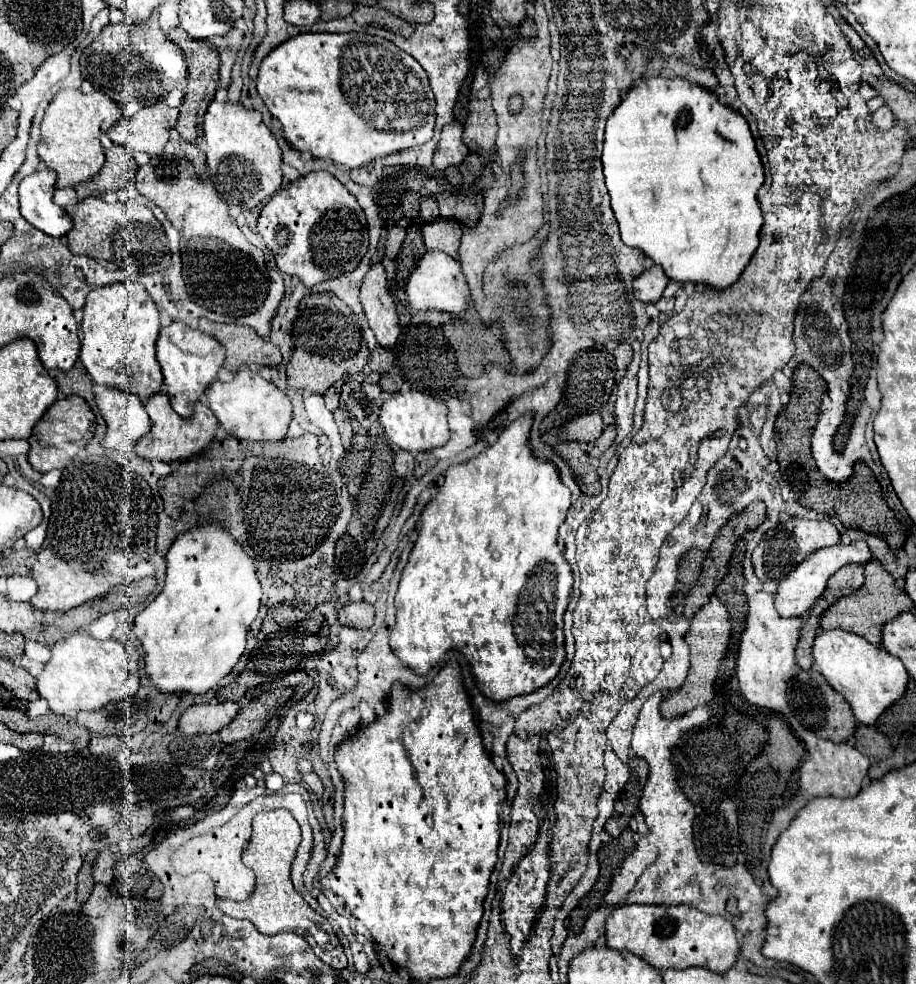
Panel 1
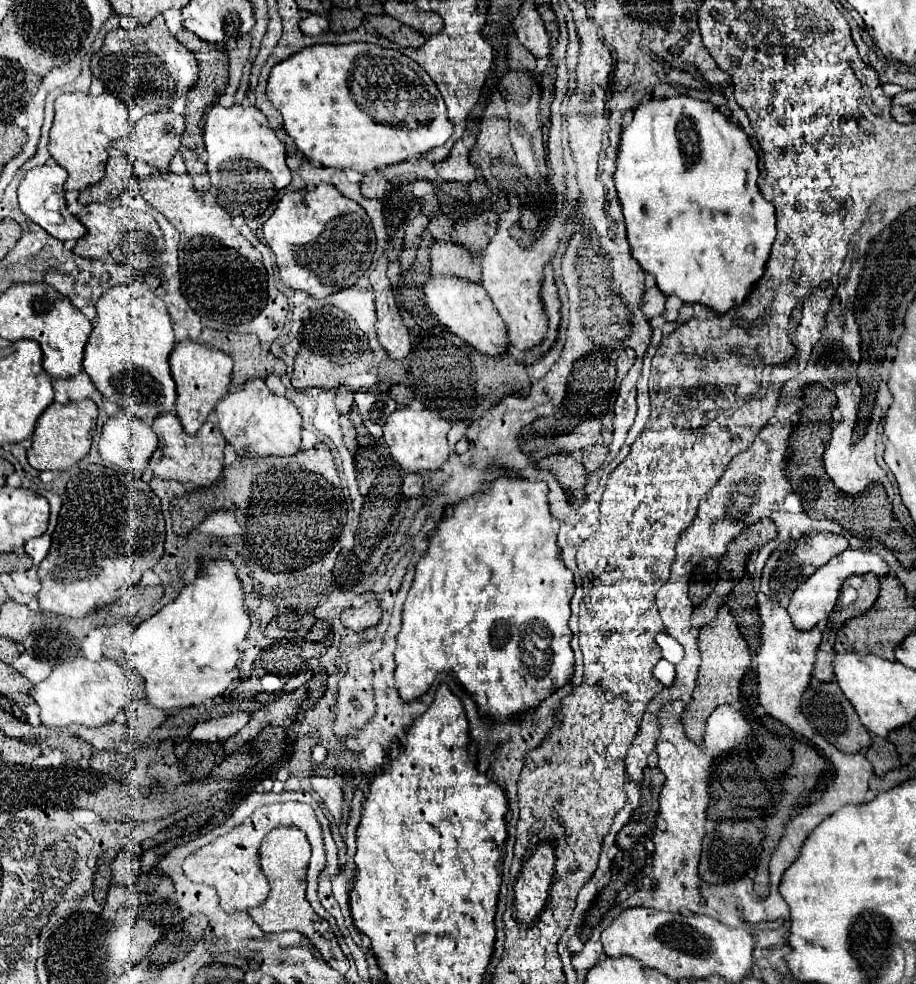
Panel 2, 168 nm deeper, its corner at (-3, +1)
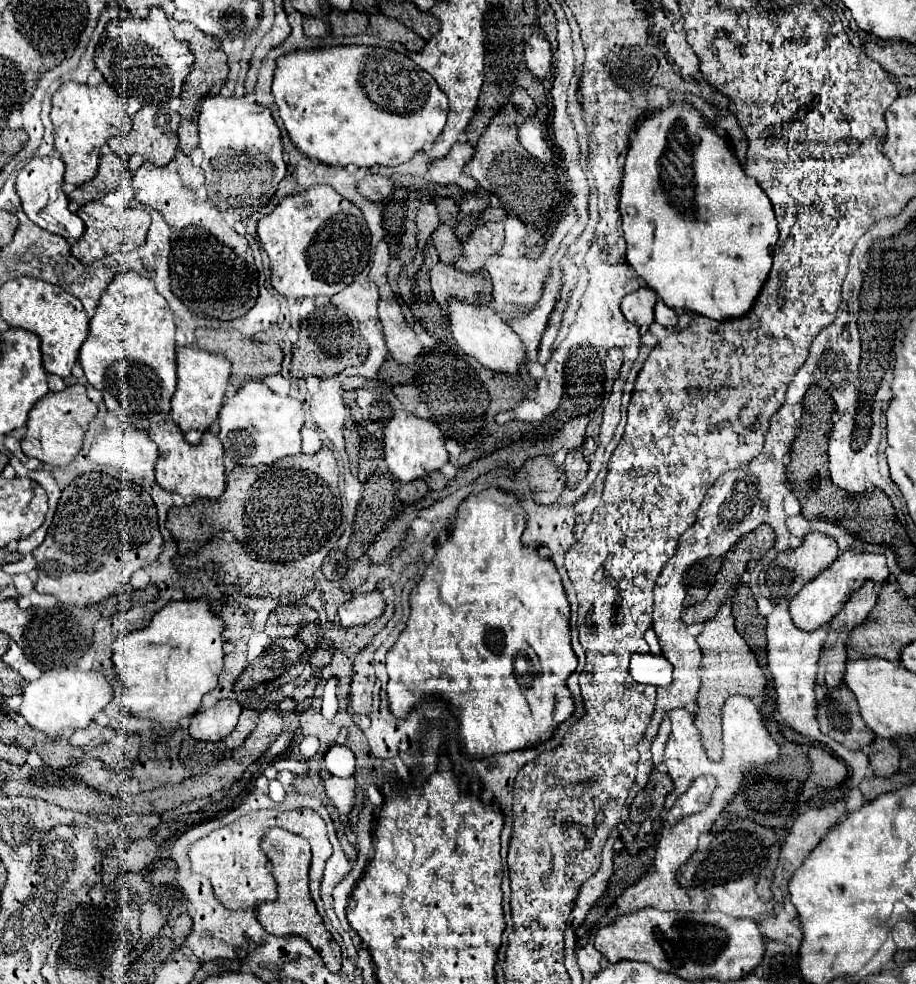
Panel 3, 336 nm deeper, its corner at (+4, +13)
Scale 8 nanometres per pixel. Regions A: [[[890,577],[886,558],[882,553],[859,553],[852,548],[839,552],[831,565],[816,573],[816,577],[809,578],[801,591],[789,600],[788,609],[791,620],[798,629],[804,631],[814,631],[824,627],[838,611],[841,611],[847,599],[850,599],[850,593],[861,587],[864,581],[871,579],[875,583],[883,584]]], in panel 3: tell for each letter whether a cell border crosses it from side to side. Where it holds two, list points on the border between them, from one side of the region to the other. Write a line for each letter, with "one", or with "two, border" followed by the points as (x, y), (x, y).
A: one

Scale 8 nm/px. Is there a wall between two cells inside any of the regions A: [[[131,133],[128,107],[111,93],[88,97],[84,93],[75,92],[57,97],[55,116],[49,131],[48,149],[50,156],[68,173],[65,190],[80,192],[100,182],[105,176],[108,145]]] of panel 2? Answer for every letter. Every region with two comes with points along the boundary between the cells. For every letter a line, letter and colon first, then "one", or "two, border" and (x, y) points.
A: one

